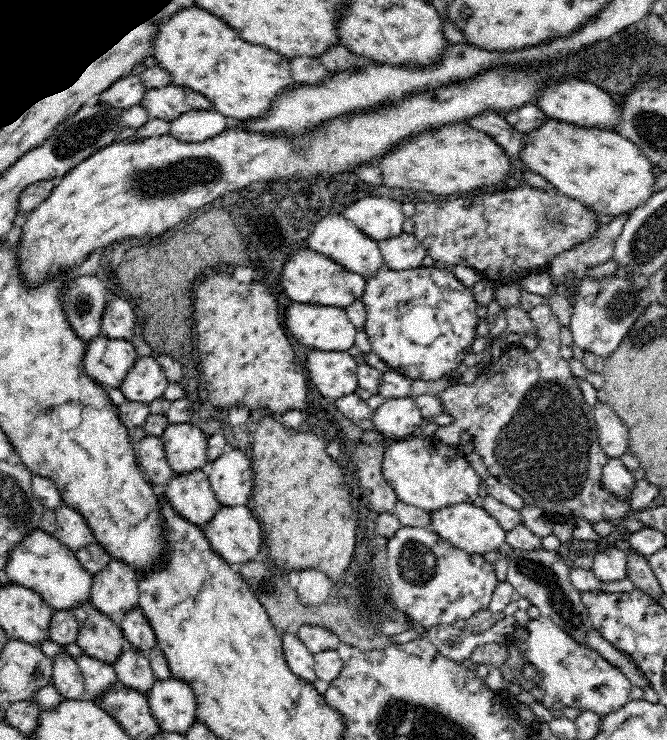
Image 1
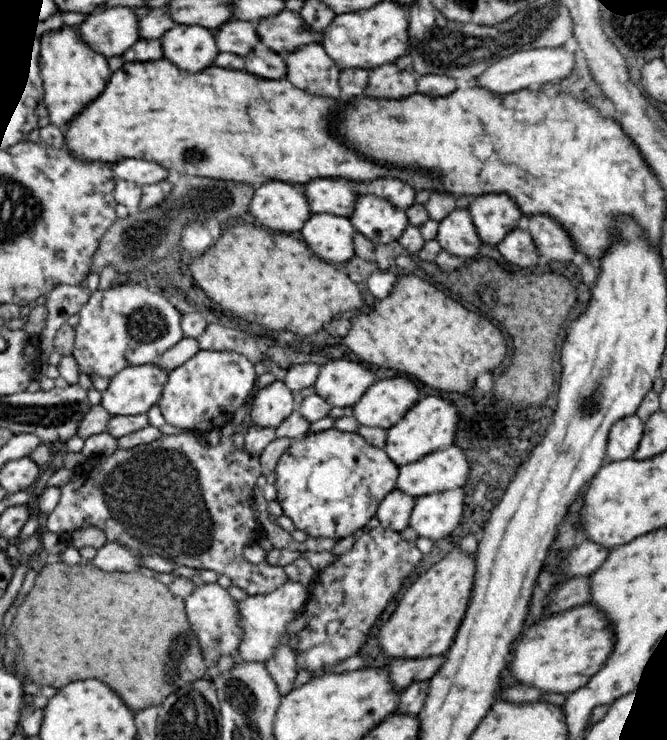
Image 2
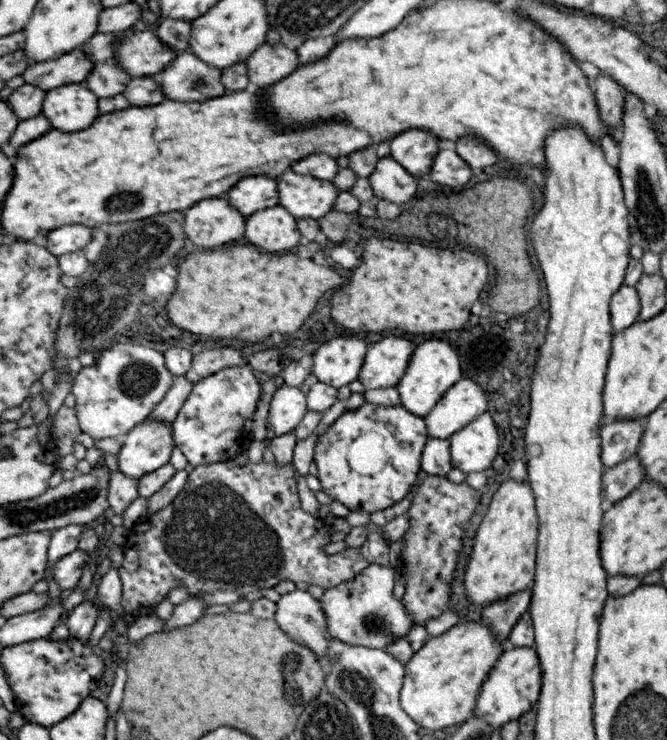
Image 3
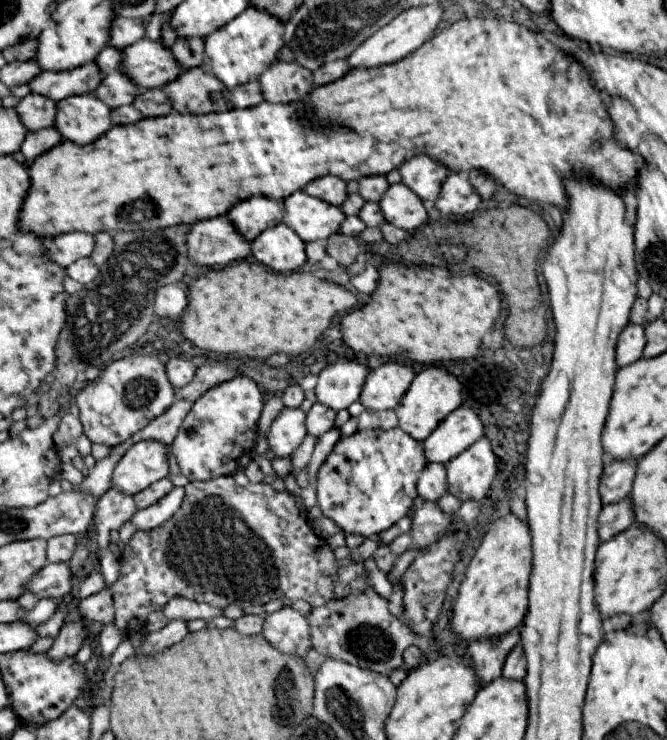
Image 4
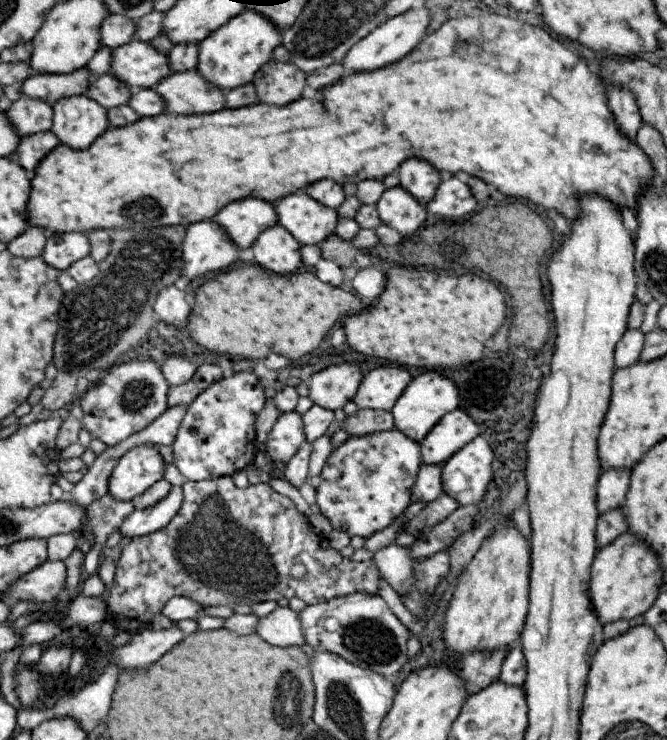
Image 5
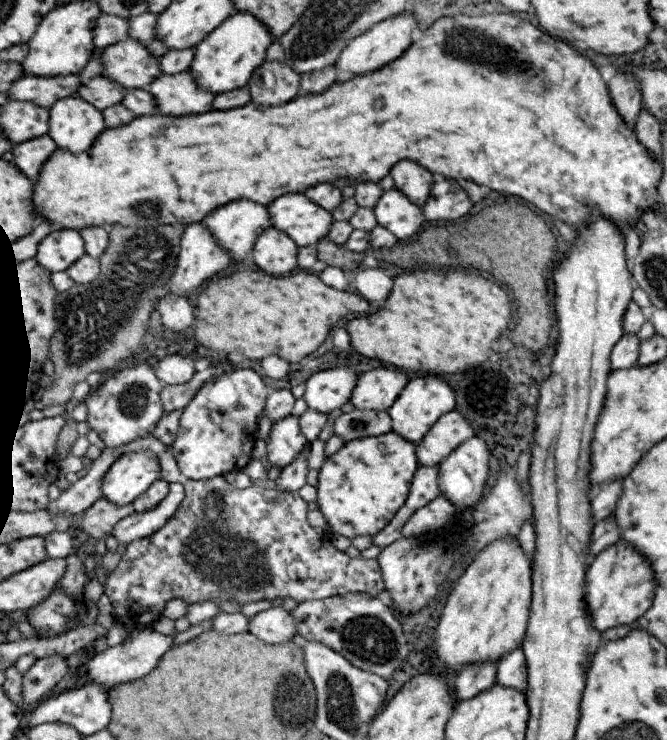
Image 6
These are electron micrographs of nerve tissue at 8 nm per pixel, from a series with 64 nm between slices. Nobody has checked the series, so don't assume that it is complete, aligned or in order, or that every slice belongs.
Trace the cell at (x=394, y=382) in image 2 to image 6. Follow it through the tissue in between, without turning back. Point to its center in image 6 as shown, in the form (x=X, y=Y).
(x=376, y=390)

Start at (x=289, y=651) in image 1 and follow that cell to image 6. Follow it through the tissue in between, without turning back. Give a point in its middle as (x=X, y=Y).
(x=62, y=248)

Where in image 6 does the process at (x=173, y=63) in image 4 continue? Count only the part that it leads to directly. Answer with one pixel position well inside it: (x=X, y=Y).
(x=129, y=64)

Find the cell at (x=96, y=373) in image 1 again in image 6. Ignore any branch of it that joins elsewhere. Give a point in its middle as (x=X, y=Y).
(x=414, y=182)

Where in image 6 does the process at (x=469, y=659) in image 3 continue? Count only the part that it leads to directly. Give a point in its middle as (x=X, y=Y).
(x=412, y=727)

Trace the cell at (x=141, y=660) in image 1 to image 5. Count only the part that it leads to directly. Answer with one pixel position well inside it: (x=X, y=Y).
(x=106, y=91)

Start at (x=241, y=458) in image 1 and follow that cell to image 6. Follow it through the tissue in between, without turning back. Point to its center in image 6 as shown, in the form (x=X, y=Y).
(x=276, y=254)

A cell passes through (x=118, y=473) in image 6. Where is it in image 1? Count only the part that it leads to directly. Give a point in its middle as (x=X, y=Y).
(x=469, y=527)

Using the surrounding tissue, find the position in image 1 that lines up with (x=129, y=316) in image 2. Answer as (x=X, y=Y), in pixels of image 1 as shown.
(x=421, y=583)

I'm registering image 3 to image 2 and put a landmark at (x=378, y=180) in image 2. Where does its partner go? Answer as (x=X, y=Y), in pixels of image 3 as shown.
(x=299, y=157)

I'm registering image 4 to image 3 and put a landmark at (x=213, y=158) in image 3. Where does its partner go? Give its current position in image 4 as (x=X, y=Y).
(x=226, y=173)

